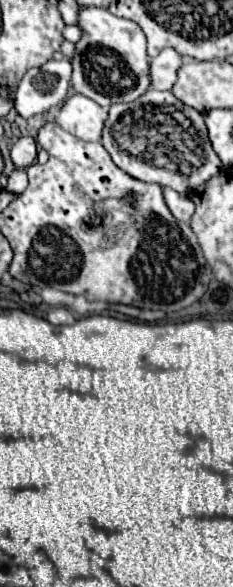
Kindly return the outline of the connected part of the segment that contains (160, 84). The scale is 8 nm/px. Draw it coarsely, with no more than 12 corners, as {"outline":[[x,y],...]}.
{"outline":[[164,48],[150,62],[152,88],[170,90],[184,58]]}

